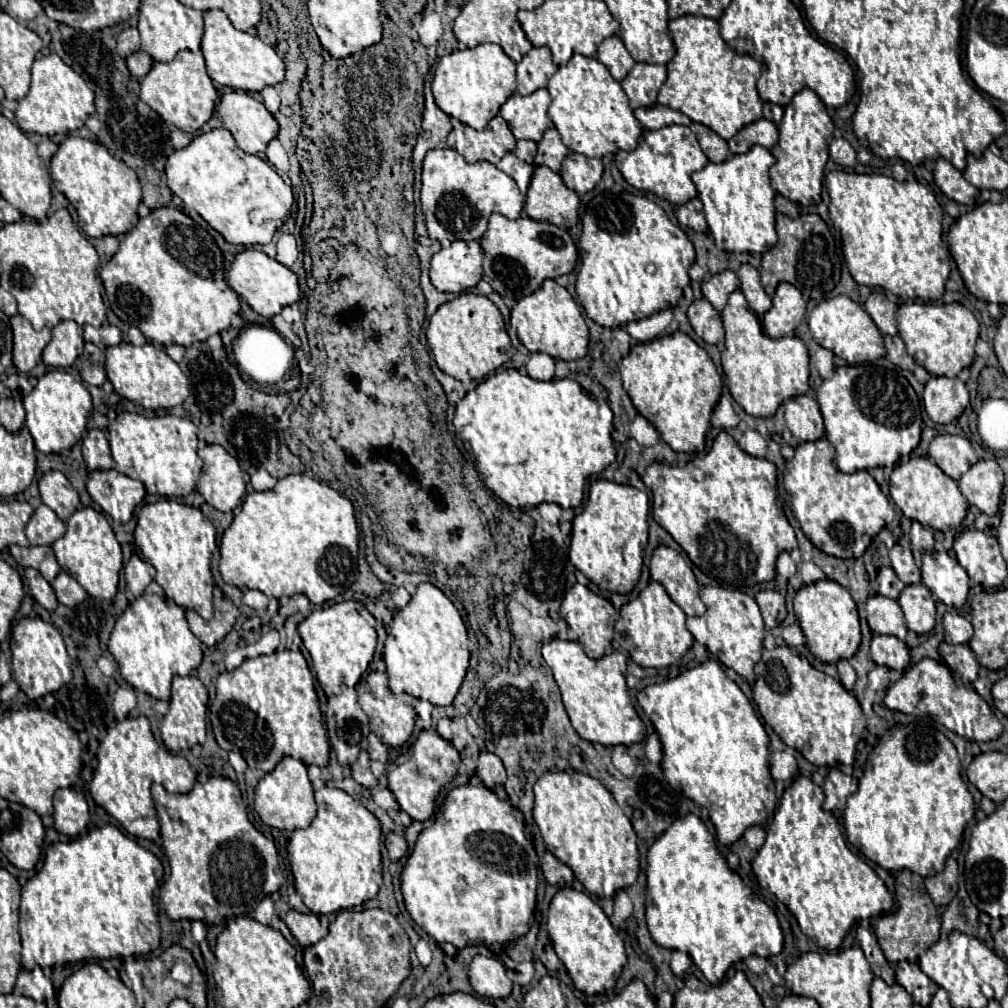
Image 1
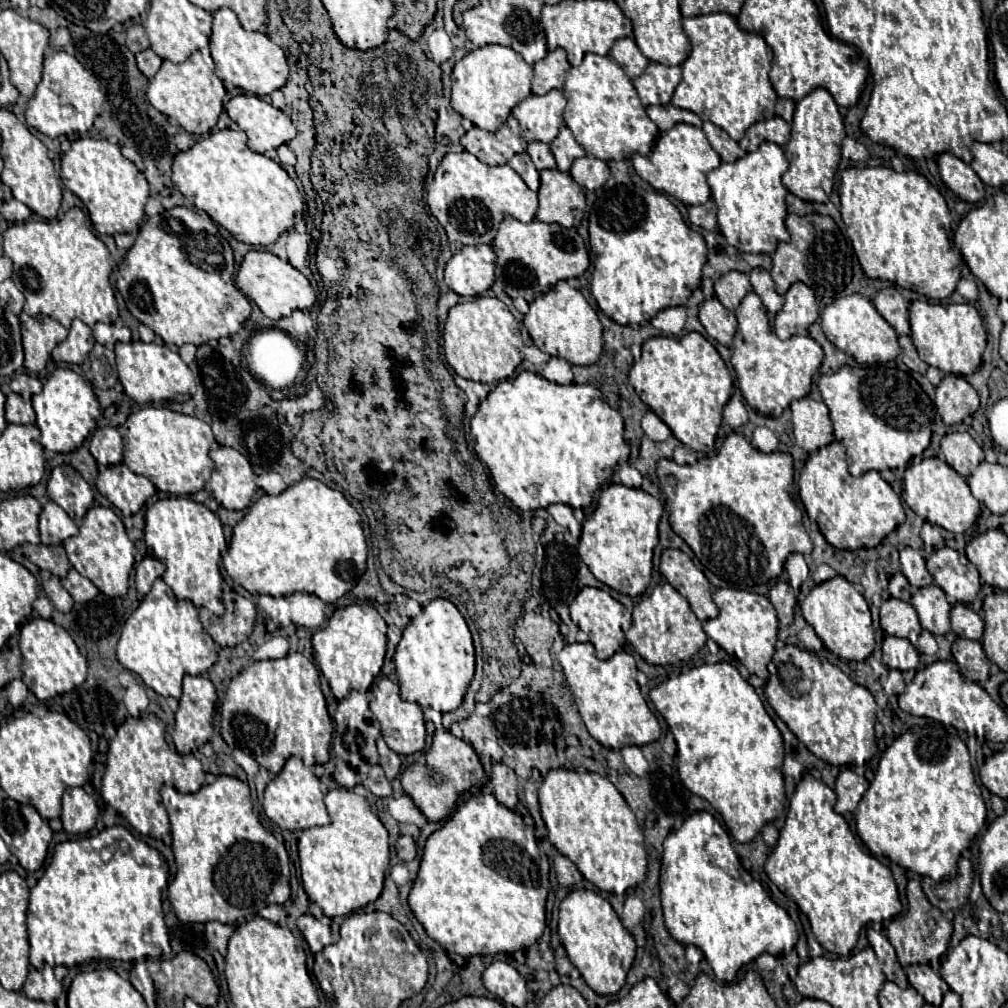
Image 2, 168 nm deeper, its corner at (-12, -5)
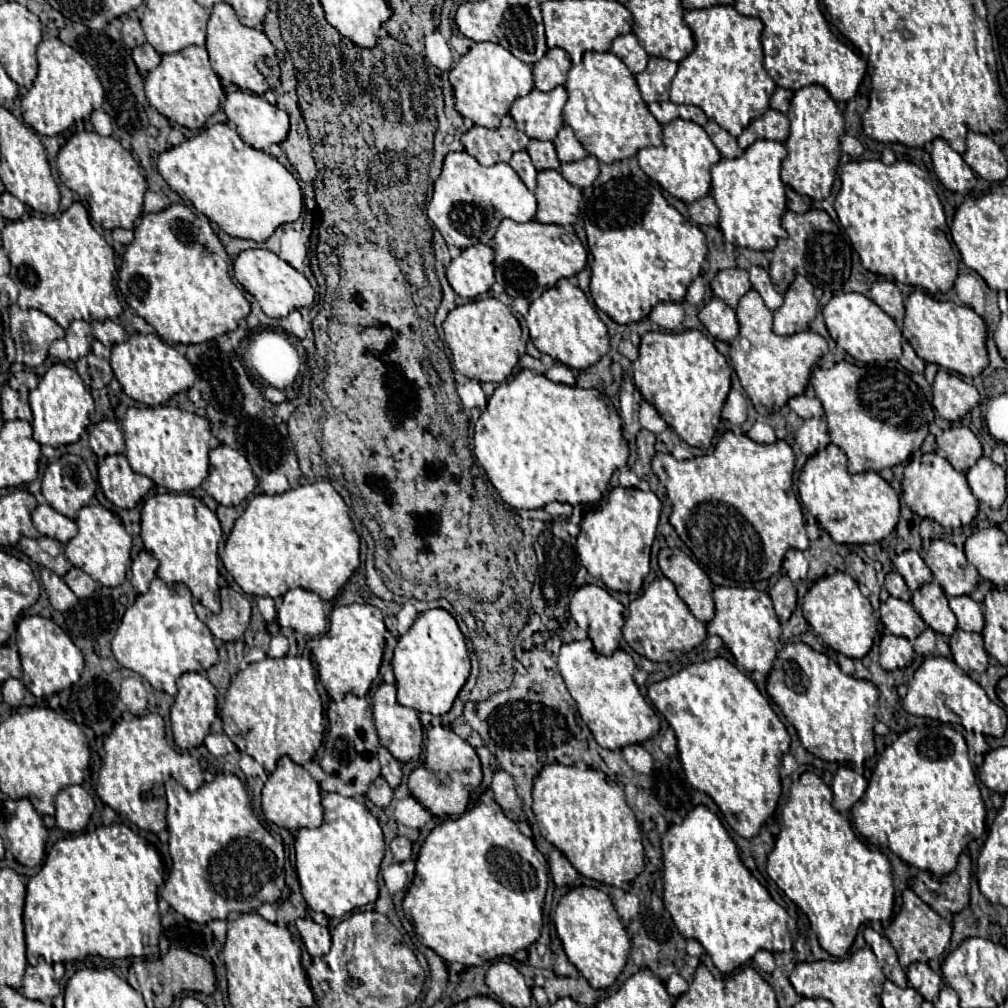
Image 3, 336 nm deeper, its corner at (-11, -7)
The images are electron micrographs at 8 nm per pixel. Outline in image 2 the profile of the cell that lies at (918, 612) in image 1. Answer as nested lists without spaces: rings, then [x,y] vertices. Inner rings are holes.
[[[927,585],[913,591],[911,605],[915,607],[921,627],[933,635],[945,635],[951,631],[949,611],[951,603],[947,601],[945,593],[937,585]]]

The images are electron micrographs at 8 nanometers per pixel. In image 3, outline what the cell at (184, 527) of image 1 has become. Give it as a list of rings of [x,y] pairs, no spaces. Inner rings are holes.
[[[162,493],[148,497],[140,511],[142,531],[140,537],[148,553],[158,559],[158,577],[166,583],[186,583],[194,599],[220,613],[218,597],[218,541],[222,537],[220,521],[200,499],[188,493]]]

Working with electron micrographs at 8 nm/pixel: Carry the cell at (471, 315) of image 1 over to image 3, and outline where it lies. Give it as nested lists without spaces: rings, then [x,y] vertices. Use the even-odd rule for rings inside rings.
[[[484,297],[452,309],[444,321],[444,337],[452,351],[456,369],[468,379],[502,383],[520,359],[520,323],[514,313],[498,299]]]

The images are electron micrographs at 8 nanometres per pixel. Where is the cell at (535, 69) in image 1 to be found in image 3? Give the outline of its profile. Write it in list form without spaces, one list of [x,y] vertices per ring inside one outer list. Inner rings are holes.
[[[560,47],[548,49],[546,55],[538,63],[532,65],[536,87],[540,91],[552,91],[554,87],[564,85],[570,67],[572,67],[572,63],[564,49],[560,49]]]

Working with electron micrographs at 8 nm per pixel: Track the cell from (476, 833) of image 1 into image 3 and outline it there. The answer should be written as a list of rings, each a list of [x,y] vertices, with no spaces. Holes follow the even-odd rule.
[[[480,803],[472,811],[436,825],[426,837],[418,861],[416,877],[408,887],[402,909],[416,923],[422,945],[436,951],[446,963],[484,965],[502,955],[514,955],[518,949],[530,947],[542,929],[542,905],[548,887],[548,861],[534,847],[532,839],[522,835],[518,825],[506,819],[498,803]]]

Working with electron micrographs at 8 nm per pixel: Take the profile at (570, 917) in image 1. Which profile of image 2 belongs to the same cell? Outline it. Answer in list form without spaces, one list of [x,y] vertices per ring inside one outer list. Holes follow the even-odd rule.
[[[587,889],[571,891],[559,905],[559,937],[571,963],[597,995],[619,993],[635,959],[635,939],[601,895]]]

